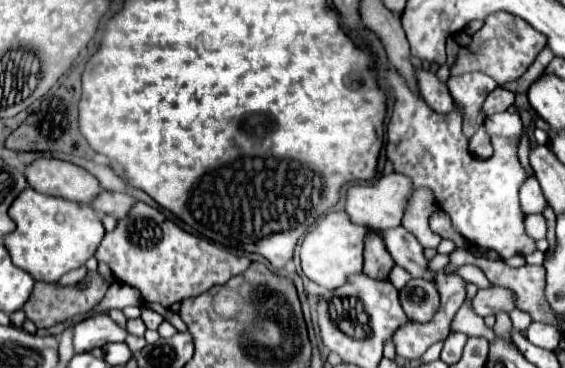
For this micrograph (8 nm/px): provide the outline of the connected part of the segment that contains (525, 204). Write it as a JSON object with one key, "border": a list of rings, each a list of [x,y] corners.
{"border":[[[525,182],[523,188],[519,190],[519,200],[521,200],[521,210],[525,214],[541,214],[545,208],[545,198],[541,192],[541,186],[537,182]]]}

